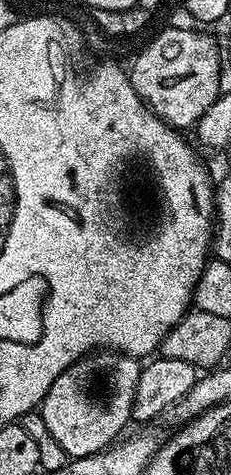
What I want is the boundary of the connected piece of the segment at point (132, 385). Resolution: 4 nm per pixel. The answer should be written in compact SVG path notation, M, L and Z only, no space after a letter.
M99 349L90 355L84 355L82 359L65 369L53 385L49 385L49 393L45 393L41 404L41 414L49 433L53 433L61 449L71 459L80 459L86 455L96 455L98 451L106 451L116 442L115 439L127 423L132 422L131 410L133 409L133 393L137 393L137 377L141 370L138 358L124 355L110 349Z

